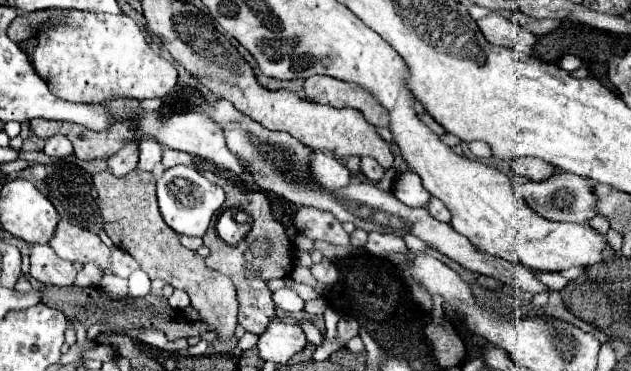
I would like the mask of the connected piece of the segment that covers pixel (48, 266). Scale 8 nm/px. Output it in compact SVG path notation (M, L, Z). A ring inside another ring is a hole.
M33 245L29 275L45 285L69 287L75 283L77 273L73 263L57 257L49 245Z

